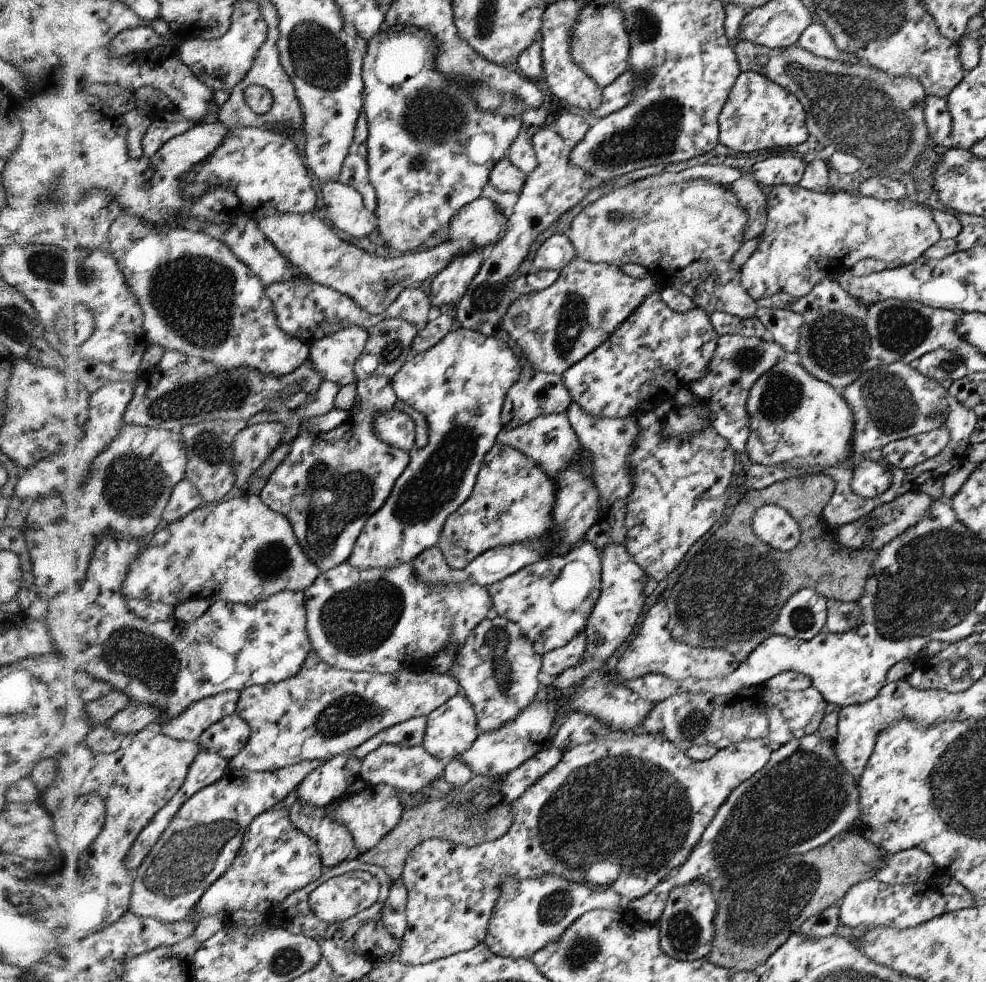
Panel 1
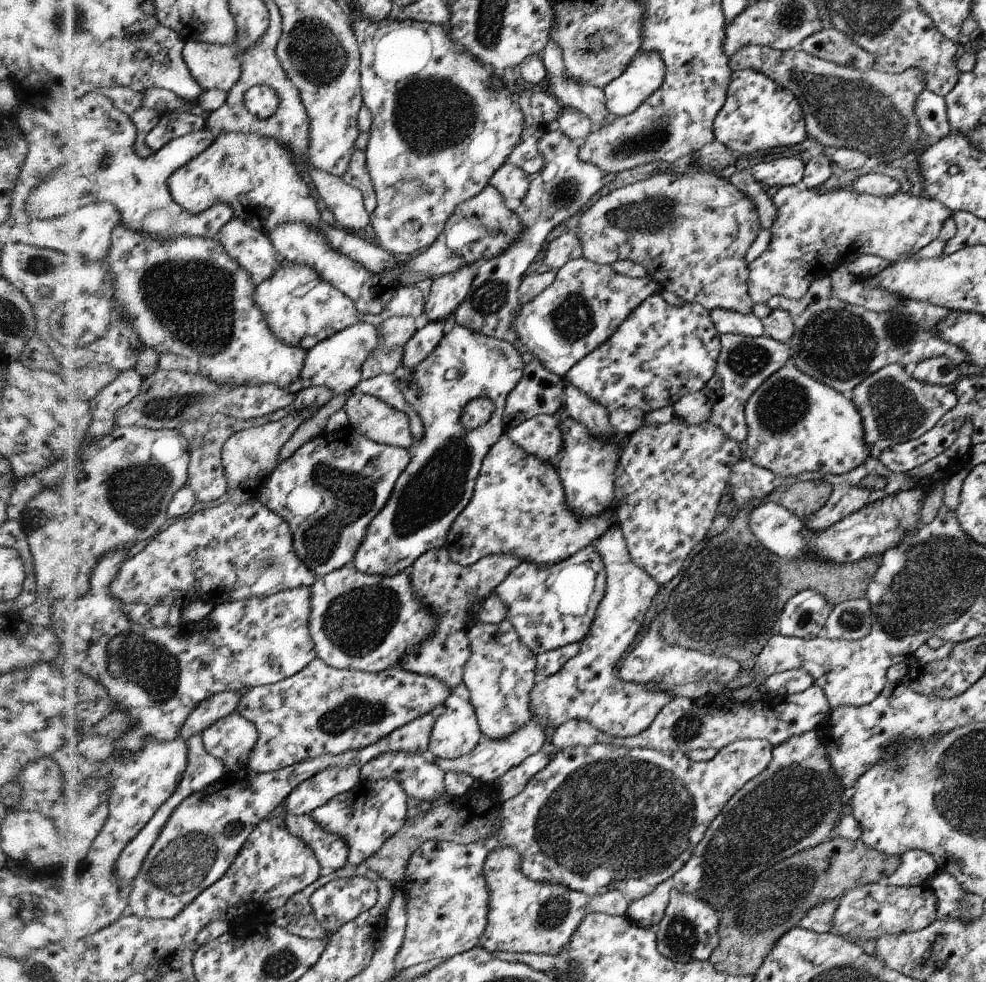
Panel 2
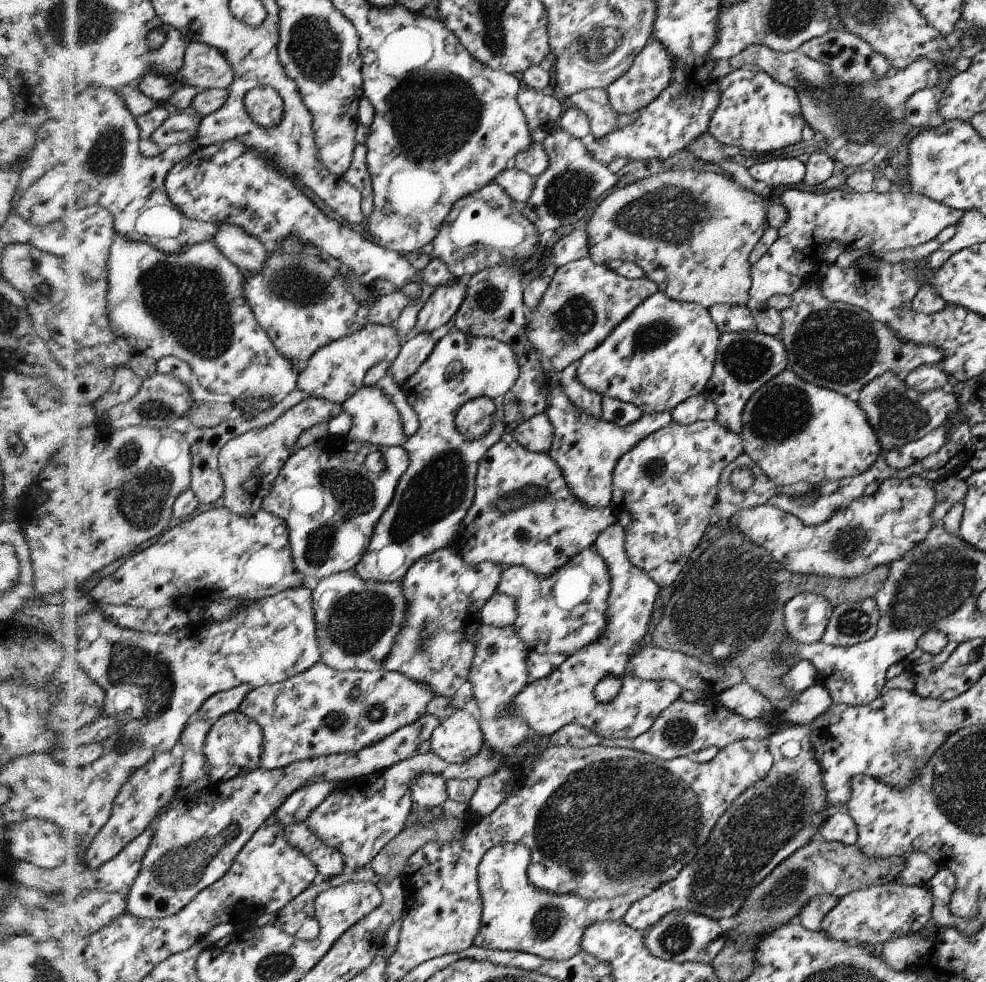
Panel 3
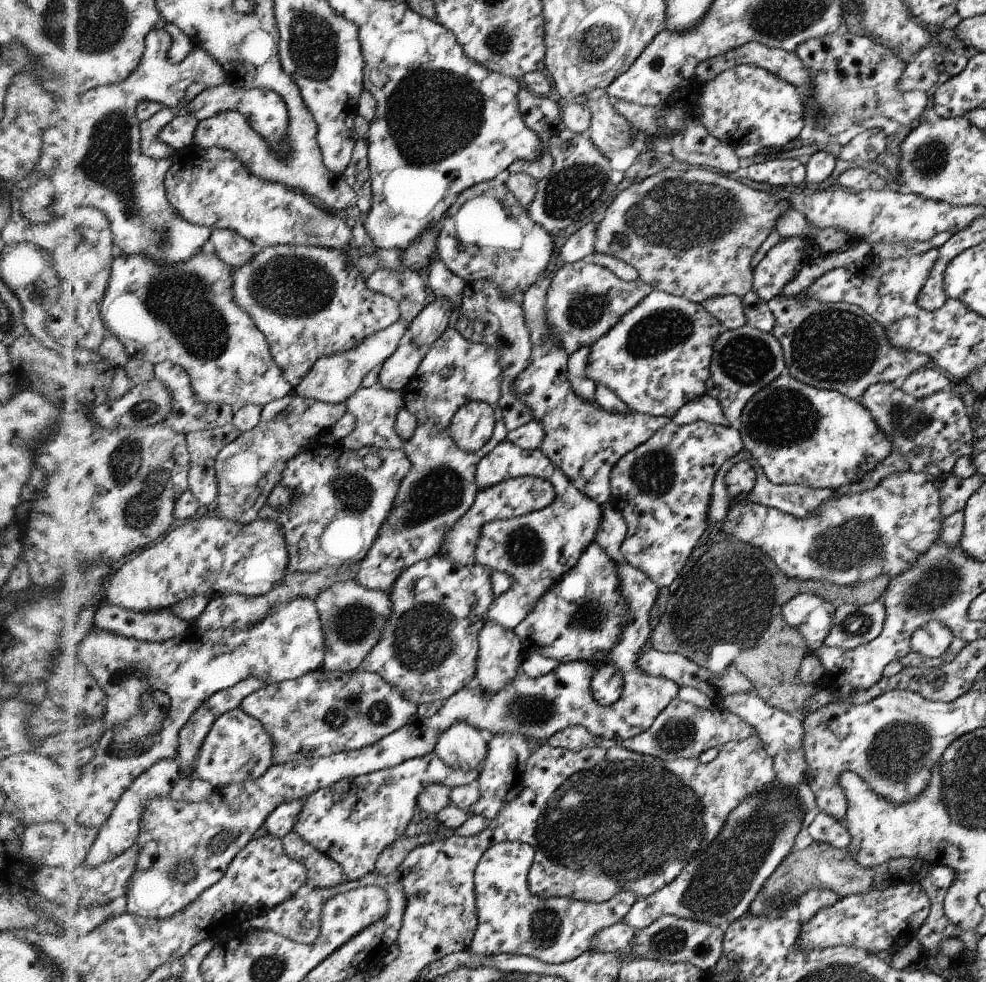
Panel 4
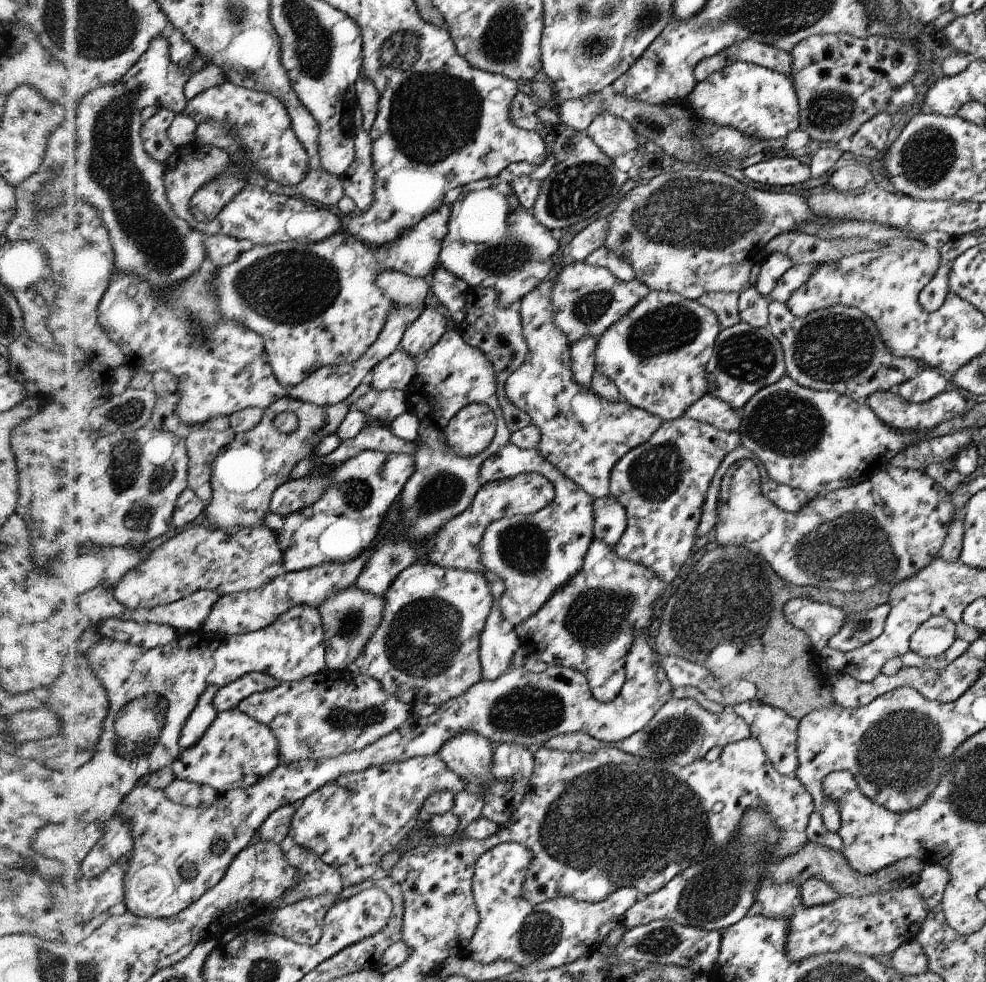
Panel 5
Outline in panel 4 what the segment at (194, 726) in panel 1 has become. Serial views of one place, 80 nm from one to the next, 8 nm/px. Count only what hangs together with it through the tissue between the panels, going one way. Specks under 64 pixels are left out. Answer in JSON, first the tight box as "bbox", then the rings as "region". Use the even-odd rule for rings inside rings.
{"bbox":[208,677,272,716],"region":[[[247,677],[232,687],[217,691],[208,701],[214,714],[219,716],[230,710],[239,709],[241,703],[250,694],[267,688],[269,685],[272,685],[272,682],[266,681],[264,678]]]}

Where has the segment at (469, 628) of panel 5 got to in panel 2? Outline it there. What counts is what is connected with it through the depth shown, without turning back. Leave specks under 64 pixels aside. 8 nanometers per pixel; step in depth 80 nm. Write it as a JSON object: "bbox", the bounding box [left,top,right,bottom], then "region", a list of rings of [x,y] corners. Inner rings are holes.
{"bbox":[397,547,523,693],"region":[[[443,547],[428,550],[417,557],[409,567],[411,588],[419,596],[421,604],[432,608],[432,614],[436,615],[436,626],[428,634],[428,640],[404,652],[397,667],[416,675],[439,679],[447,684],[452,693],[459,690],[463,682],[463,668],[471,656],[468,632],[476,623],[473,620],[473,604],[493,596],[496,586],[519,561],[523,559],[514,555],[487,555],[475,564],[464,567],[448,560]]]}

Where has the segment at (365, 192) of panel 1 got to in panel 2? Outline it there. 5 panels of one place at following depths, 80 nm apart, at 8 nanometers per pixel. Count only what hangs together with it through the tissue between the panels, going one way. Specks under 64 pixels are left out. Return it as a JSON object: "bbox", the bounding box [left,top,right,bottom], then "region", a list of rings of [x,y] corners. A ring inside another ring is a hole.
{"bbox":[340,149,376,215],"region":[[[359,149],[353,150],[351,163],[340,177],[349,186],[356,187],[357,190],[360,190],[363,196],[365,210],[371,215],[373,209],[376,208],[376,194],[368,175],[368,167],[363,151]]]}

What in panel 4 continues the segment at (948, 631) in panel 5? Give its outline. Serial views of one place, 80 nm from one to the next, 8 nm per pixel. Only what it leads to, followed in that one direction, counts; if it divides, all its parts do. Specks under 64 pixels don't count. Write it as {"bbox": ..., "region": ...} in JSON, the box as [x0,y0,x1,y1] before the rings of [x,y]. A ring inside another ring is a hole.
{"bbox":[909,623,953,659],"region":[[[925,623],[913,631],[909,646],[914,653],[932,659],[941,656],[953,639],[952,630],[945,623]]]}

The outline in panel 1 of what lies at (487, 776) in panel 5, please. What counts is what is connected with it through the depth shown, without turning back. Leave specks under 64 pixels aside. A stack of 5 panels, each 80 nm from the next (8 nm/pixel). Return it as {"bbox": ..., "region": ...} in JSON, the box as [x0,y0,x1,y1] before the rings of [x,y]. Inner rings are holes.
{"bbox":[421,694,477,761],"region":[[[456,694],[426,717],[426,732],[421,746],[440,761],[451,760],[475,742],[477,728],[472,703]]]}

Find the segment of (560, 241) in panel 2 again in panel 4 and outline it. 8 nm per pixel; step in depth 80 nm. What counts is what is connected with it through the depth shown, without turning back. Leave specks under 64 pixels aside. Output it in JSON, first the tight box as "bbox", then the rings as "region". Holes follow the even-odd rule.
{"bbox":[557,222,596,263],"region":[[[588,222],[581,225],[577,231],[565,240],[564,244],[559,248],[557,256],[565,263],[574,263],[581,259],[587,259],[594,252],[596,224]]]}

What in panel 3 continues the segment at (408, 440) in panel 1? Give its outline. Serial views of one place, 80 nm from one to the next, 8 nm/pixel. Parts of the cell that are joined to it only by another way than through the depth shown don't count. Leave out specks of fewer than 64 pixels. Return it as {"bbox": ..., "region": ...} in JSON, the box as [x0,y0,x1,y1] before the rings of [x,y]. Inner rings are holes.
{"bbox":[340,386,407,447],"region":[[[361,386],[340,406],[343,413],[347,413],[352,420],[350,429],[345,435],[349,440],[386,447],[401,447],[406,441],[407,437],[403,434],[394,404],[387,395],[380,391],[379,387]]]}

